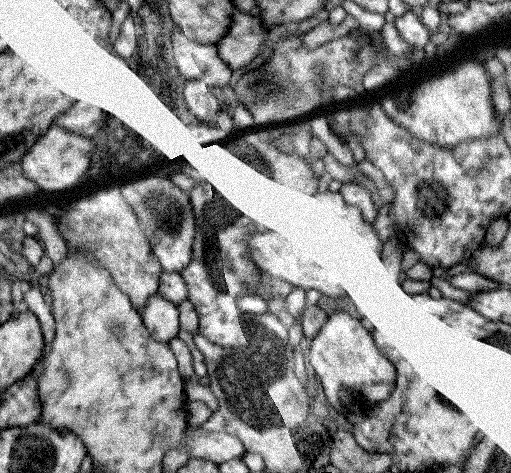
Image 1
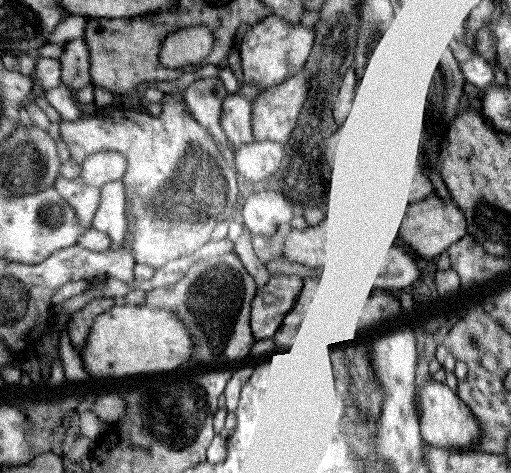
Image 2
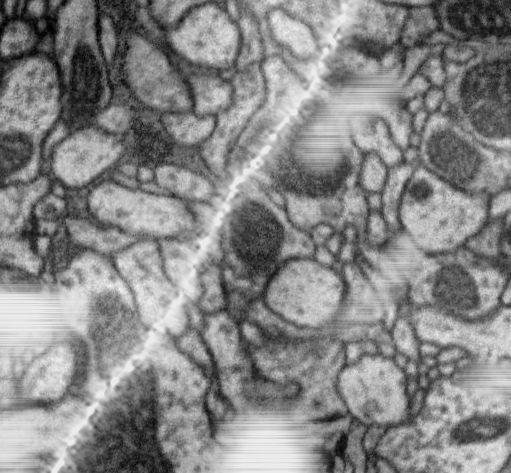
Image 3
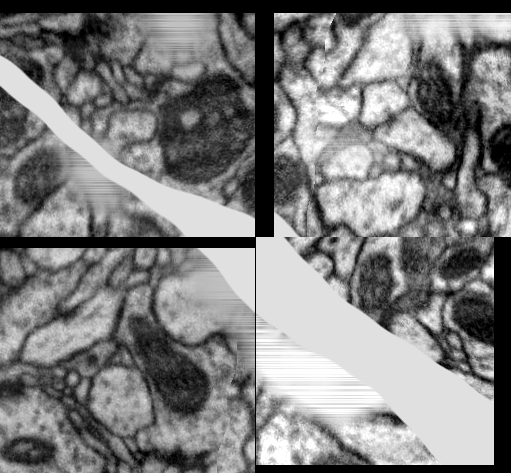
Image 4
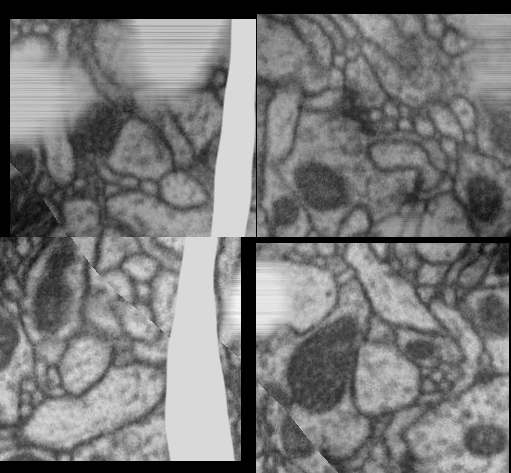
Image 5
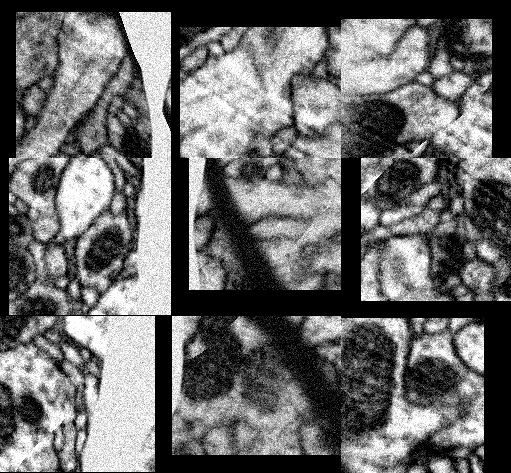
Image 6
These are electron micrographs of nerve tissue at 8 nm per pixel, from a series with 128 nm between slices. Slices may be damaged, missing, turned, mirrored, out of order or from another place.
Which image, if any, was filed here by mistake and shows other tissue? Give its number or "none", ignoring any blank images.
none

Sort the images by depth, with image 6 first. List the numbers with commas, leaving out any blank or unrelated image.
6, 5, 4, 3, 2, 1

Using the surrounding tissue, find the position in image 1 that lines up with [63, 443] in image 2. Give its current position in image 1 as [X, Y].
[325, 411]

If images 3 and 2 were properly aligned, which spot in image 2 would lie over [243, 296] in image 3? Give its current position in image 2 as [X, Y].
[222, 348]

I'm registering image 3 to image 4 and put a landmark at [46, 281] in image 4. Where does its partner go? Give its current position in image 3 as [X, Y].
[443, 264]

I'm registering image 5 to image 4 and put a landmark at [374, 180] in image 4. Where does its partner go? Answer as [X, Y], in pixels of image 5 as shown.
[159, 202]

